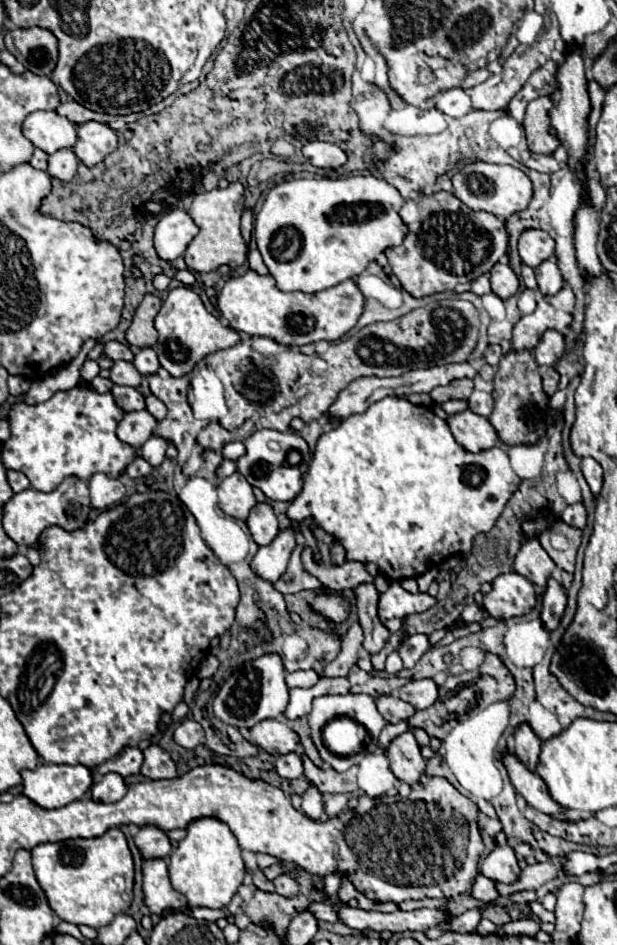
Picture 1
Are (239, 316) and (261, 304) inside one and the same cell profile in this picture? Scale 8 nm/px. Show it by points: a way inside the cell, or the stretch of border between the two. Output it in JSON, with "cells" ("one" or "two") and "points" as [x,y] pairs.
{"cells":"one","points":[[250,309]]}

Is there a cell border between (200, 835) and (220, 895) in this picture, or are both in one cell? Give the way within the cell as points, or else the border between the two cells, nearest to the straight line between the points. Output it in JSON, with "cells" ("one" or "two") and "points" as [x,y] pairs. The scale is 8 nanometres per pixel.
{"cells":"one","points":[[205,867]]}

